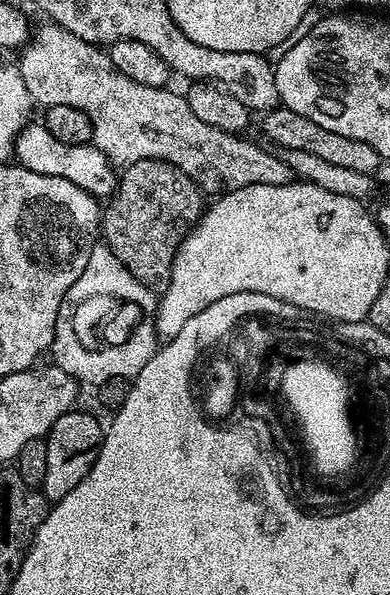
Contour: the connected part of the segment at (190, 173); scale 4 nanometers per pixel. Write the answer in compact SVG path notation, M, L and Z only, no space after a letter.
M45 21L38 31L36 28L20 55L19 70L23 85L27 85L27 93L33 98L34 104L41 109L51 105L71 105L79 109L79 113L87 113L93 130L92 144L107 156L114 168L124 169L144 159L167 161L183 169L183 173L187 173L187 177L191 177L191 181L195 181L202 192L213 197L243 189L247 185L283 185L294 182L293 170L282 161L280 154L272 155L259 144L241 139L245 137L240 134L207 125L207 121L199 121L199 117L191 113L191 105L184 94L176 95L165 87L139 85L139 81L131 81L127 73L119 73L119 69L115 69L108 50L96 43L83 41L83 37L75 37L75 33L63 29L58 23Z

